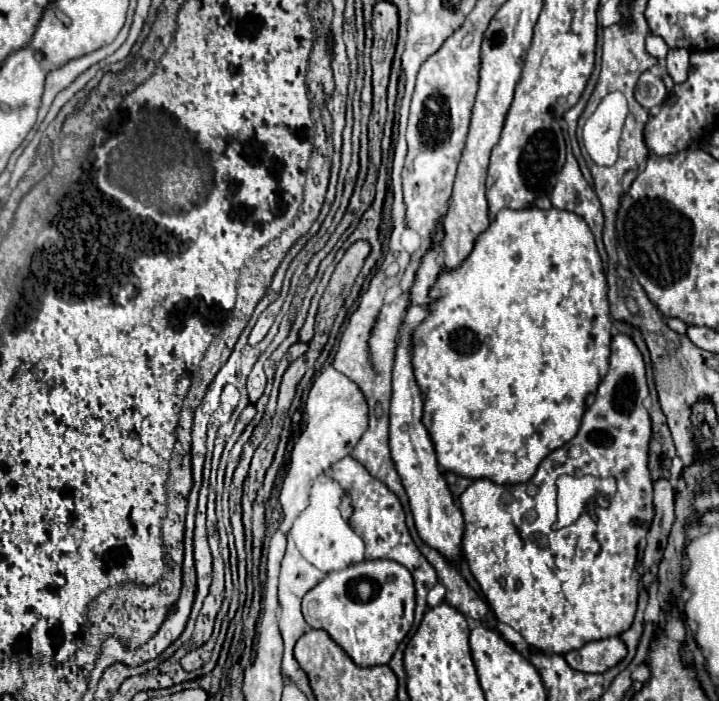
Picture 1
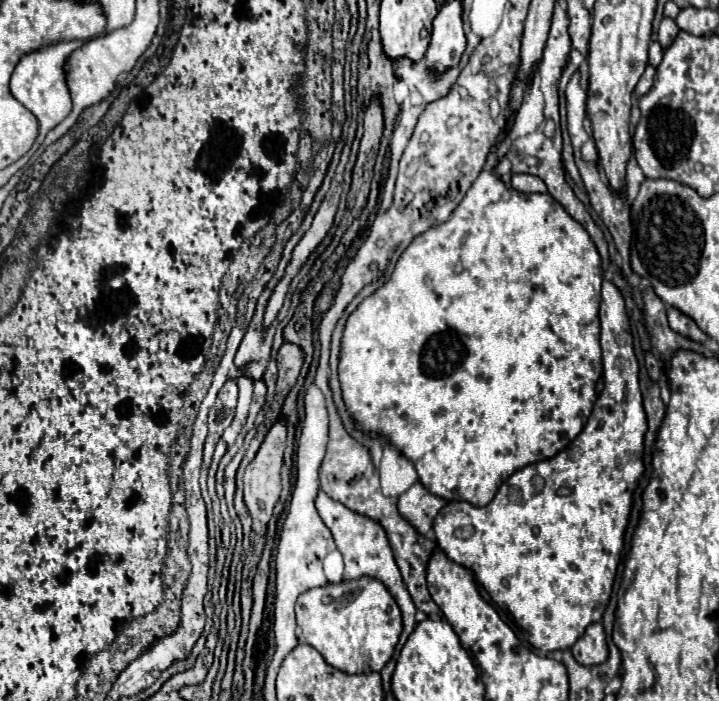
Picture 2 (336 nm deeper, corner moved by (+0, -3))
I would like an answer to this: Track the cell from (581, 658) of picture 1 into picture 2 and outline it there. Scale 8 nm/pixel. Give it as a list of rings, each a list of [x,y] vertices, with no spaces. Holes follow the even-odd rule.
[[[600,622],[590,624],[584,632],[584,636],[572,646],[572,654],[576,656],[576,662],[584,666],[602,664],[608,658],[608,644],[604,636],[604,628]]]

